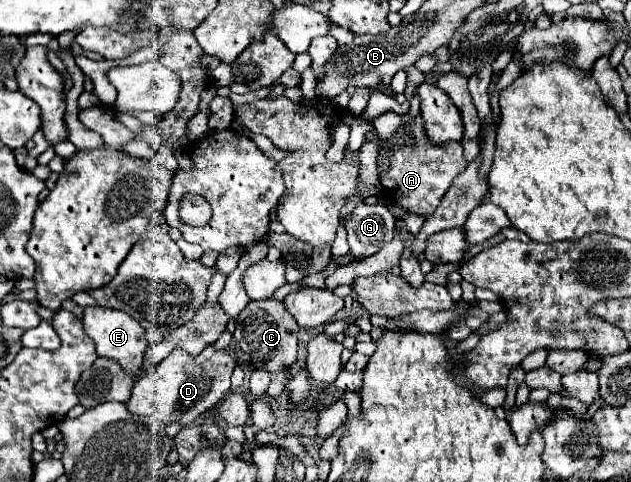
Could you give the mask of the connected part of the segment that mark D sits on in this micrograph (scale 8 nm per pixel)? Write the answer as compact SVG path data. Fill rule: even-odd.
M207 346L207 350L203 350L195 358L183 354L183 350L173 350L147 376L135 382L131 398L127 402L127 410L137 416L153 416L163 424L193 424L201 414L213 410L229 392L235 366L235 356L229 352L229 348L215 350L215 346Z

